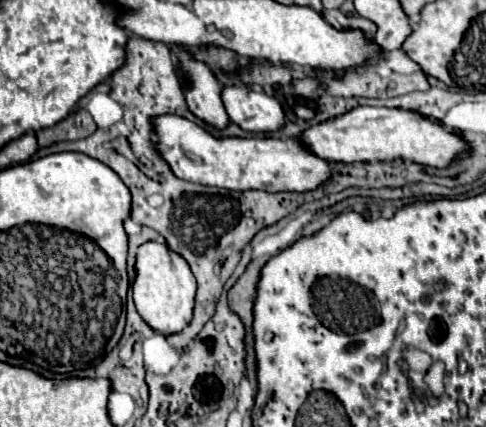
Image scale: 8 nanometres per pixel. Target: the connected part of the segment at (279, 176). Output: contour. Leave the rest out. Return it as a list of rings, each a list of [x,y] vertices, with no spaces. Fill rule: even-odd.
[[[180,115],[152,117],[156,135],[156,151],[170,165],[172,173],[180,179],[214,185],[234,191],[262,189],[262,191],[312,191],[330,177],[330,163],[312,155],[300,141],[274,139],[274,137],[214,137],[200,125]],[[182,149],[202,157],[202,165],[194,165]]]

